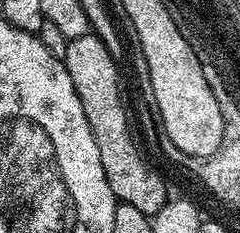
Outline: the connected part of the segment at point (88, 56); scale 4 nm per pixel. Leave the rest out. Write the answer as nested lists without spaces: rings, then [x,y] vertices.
[[[95,32],[70,39],[62,57],[63,63],[69,72],[69,80],[73,80],[73,88],[77,88],[81,108],[85,108],[85,120],[89,120],[93,140],[97,140],[101,168],[105,168],[105,180],[109,180],[109,188],[113,188],[119,202],[133,204],[133,208],[154,216],[169,201],[169,186],[147,171],[127,137],[126,122],[123,111],[119,109],[119,99],[115,91],[115,74],[110,58],[107,58],[106,51],[100,45],[102,39]]]

